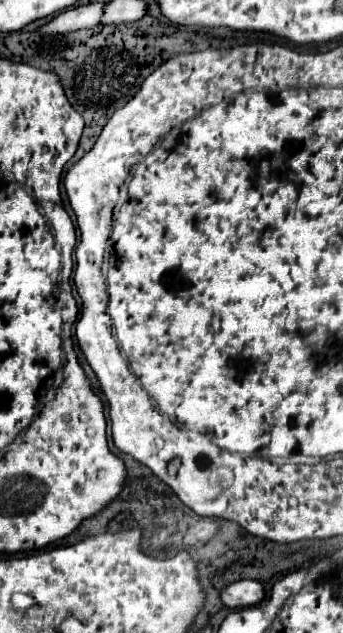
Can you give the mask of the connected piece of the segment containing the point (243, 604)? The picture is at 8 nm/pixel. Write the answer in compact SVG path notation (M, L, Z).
M238 580L230 586L226 586L220 594L222 602L228 608L248 608L248 606L256 606L264 600L266 592L264 592L264 584L258 580Z

